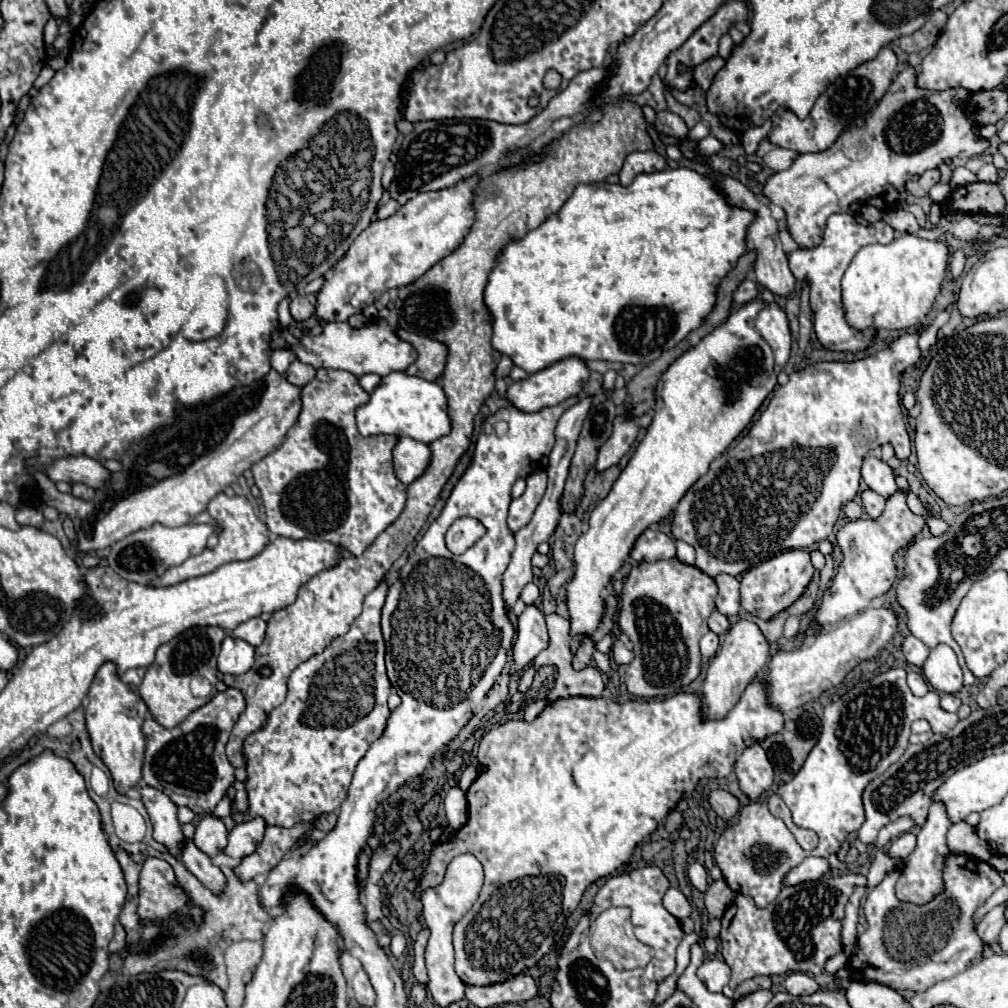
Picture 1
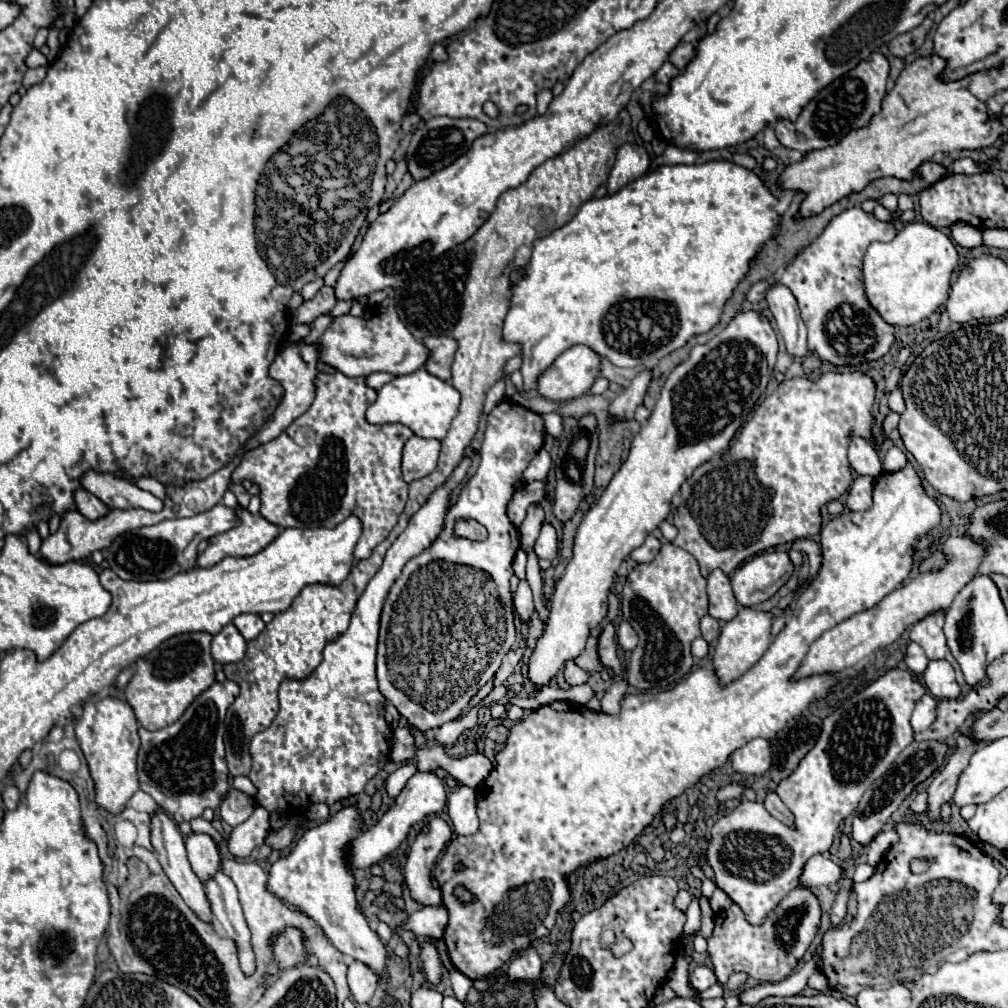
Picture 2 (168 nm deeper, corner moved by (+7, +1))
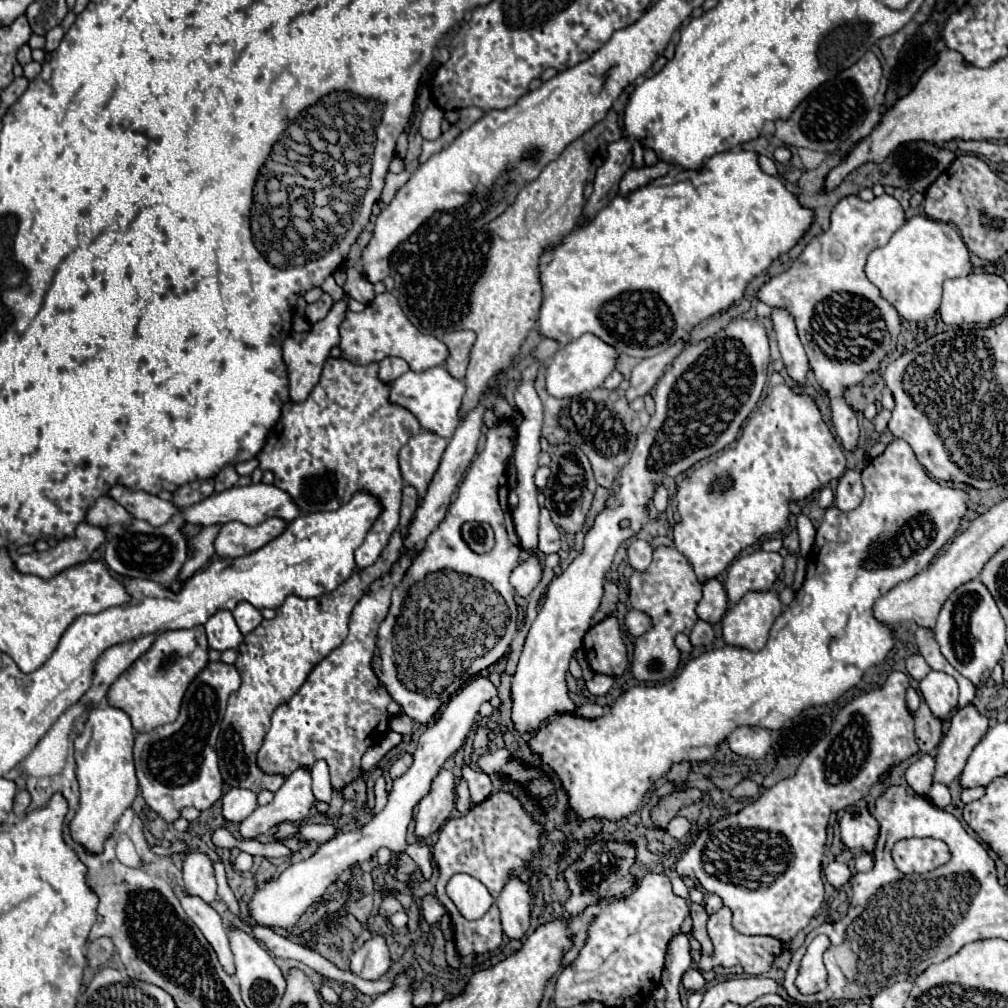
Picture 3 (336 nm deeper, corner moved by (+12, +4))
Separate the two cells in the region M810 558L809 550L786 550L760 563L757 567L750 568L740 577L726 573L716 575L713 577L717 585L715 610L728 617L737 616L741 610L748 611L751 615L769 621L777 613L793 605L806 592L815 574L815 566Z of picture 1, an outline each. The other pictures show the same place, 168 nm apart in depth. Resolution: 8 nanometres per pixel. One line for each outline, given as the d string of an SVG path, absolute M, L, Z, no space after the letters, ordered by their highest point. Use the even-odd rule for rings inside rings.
M786 550L741 574L739 577L741 610L769 621L777 613L793 605L806 592L808 584L814 578L815 566L810 558L809 550Z
M726 573L713 577L717 585L715 596L715 610L720 611L728 617L737 616L741 611L739 596L739 577L733 577Z

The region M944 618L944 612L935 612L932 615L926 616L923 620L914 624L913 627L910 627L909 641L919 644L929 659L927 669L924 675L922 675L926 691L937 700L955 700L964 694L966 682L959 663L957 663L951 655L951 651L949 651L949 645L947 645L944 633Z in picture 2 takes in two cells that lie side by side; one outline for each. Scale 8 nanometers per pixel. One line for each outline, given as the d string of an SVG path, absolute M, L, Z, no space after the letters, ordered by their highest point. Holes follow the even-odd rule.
M935 612L910 627L909 641L915 642L923 648L929 661L947 660L956 674L959 687L965 688L966 682L960 670L959 663L951 655L944 633L944 612Z
M947 660L929 661L922 678L926 691L937 700L955 700L964 694L964 688L957 684L954 669Z

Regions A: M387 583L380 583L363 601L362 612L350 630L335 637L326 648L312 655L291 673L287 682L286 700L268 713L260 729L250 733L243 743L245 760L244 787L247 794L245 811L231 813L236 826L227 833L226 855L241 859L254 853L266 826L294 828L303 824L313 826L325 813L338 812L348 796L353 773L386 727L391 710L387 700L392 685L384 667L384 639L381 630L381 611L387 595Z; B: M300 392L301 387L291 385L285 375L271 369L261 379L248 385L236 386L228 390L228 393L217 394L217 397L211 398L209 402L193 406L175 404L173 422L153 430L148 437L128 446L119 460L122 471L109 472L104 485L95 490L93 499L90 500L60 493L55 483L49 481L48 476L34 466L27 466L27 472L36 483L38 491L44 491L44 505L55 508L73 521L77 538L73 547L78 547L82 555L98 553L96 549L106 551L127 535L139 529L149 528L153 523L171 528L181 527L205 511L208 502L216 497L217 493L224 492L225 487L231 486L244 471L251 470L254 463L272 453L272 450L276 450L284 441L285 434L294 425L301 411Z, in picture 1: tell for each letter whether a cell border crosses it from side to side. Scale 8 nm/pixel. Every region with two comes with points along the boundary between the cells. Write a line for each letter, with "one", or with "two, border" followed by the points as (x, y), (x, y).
A: two, border (236, 824), (259, 816), (266, 825)
B: one

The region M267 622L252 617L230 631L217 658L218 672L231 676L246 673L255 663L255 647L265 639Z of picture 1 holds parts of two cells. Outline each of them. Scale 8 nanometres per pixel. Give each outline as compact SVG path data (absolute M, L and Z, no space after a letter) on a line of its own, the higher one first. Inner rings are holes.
M252 617L244 623L240 623L238 627L232 629L228 634L234 639L242 639L253 647L258 647L265 639L267 622L264 622L261 617Z
M227 634L217 658L218 672L231 676L246 673L255 663L255 647Z

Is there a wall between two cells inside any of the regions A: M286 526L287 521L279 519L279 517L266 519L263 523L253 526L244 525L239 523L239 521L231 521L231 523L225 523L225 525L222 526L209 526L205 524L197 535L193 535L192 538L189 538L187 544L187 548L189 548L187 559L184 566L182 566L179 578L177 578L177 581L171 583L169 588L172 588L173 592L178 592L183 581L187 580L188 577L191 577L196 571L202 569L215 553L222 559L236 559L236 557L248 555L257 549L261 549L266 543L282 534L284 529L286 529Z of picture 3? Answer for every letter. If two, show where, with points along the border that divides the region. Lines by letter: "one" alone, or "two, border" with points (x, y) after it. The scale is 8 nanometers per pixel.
A: two, border (220, 525), (212, 545), (215, 552)

